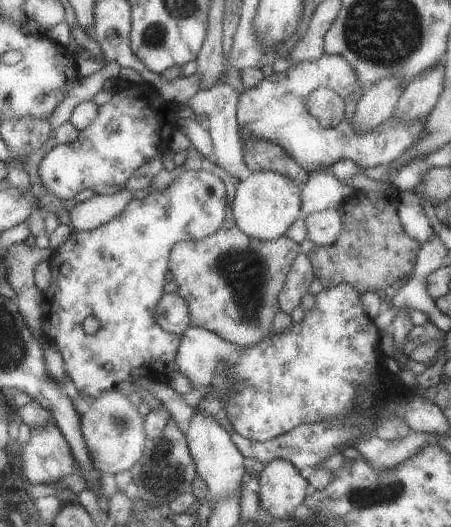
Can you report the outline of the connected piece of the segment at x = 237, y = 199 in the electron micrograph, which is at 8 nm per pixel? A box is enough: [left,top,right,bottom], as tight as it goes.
[231,170,300,240]

